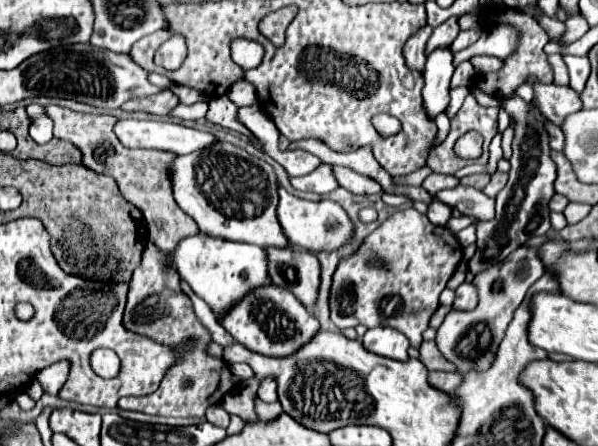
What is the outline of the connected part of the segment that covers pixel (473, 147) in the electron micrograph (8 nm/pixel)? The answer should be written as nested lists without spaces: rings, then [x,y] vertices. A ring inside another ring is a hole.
[[[466,132],[456,142],[454,150],[464,158],[478,158],[482,154],[482,136],[478,132]]]

